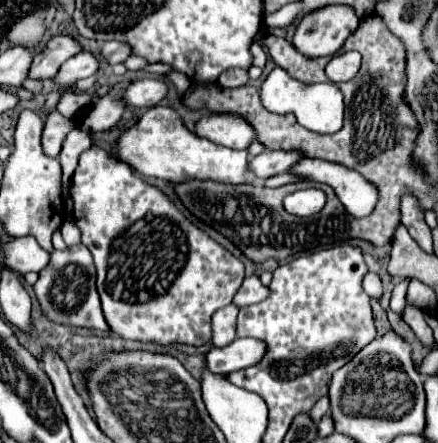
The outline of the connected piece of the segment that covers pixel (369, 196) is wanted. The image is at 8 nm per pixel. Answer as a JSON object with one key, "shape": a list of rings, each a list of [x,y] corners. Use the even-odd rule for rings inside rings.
{"shape":[[[307,157],[301,159],[299,165],[291,169],[291,173],[331,185],[345,209],[355,217],[363,217],[365,207],[369,209],[377,205],[377,187],[373,187],[371,181],[365,181],[365,177],[357,175],[357,171],[351,171],[343,165]]]}

